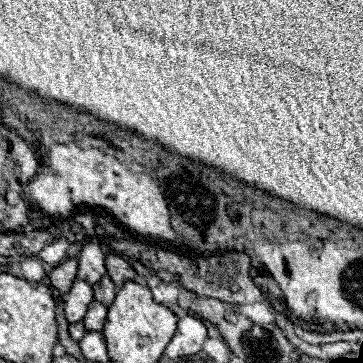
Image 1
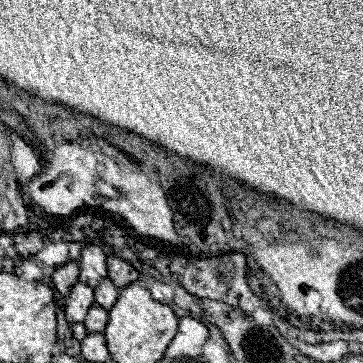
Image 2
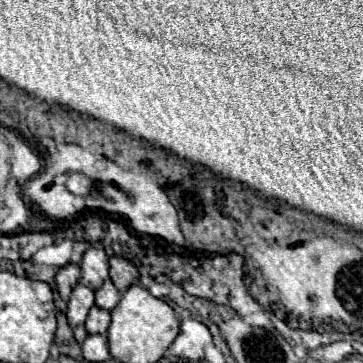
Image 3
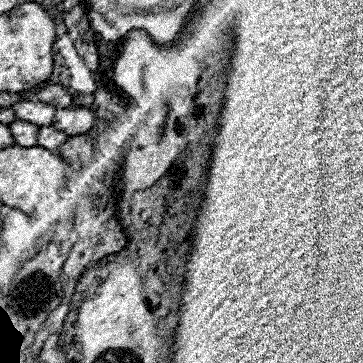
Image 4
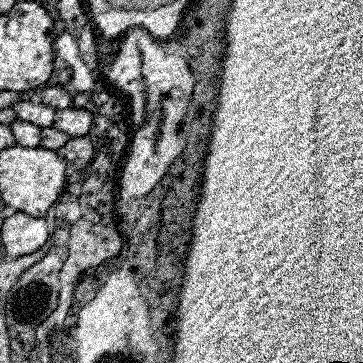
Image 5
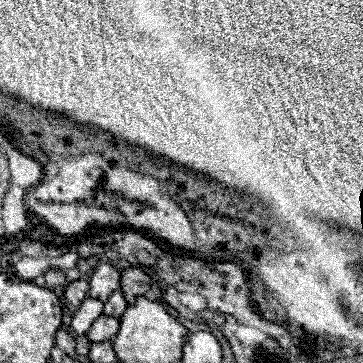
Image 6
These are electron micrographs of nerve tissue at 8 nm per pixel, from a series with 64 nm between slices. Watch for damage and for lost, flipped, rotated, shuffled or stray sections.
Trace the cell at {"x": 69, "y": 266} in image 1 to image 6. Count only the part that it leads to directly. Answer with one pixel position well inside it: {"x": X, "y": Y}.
{"x": 76, "y": 292}

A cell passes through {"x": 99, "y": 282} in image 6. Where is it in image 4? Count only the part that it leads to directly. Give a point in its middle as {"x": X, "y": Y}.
{"x": 75, "y": 122}

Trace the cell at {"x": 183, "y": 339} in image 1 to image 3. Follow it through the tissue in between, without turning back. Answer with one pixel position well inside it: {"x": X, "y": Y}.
{"x": 194, "y": 338}

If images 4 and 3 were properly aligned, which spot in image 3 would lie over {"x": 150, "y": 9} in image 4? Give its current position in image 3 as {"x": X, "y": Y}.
{"x": 3, "y": 172}

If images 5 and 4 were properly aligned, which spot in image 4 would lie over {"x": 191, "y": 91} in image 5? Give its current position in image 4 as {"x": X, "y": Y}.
{"x": 197, "y": 88}

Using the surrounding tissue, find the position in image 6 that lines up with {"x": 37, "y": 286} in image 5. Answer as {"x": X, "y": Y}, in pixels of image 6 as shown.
{"x": 254, "y": 352}

